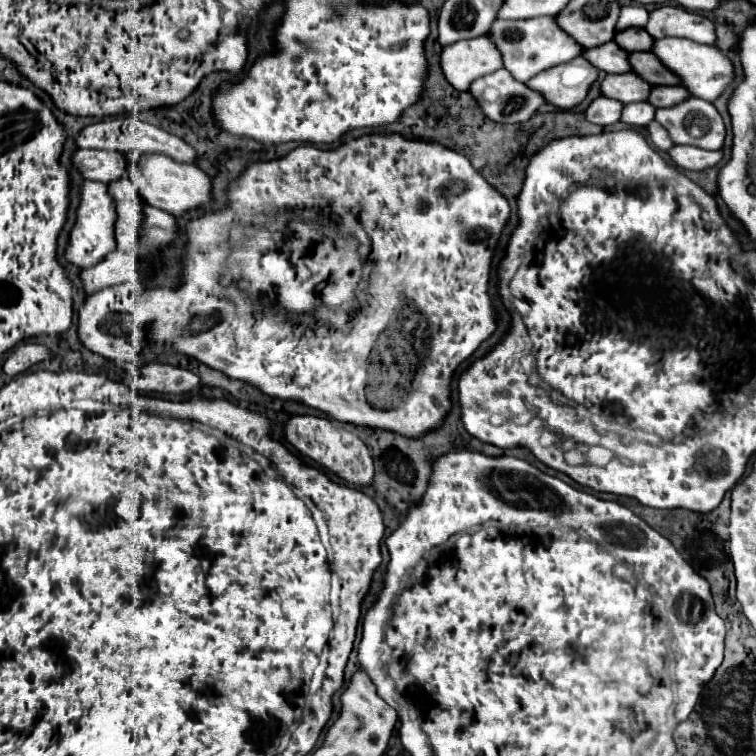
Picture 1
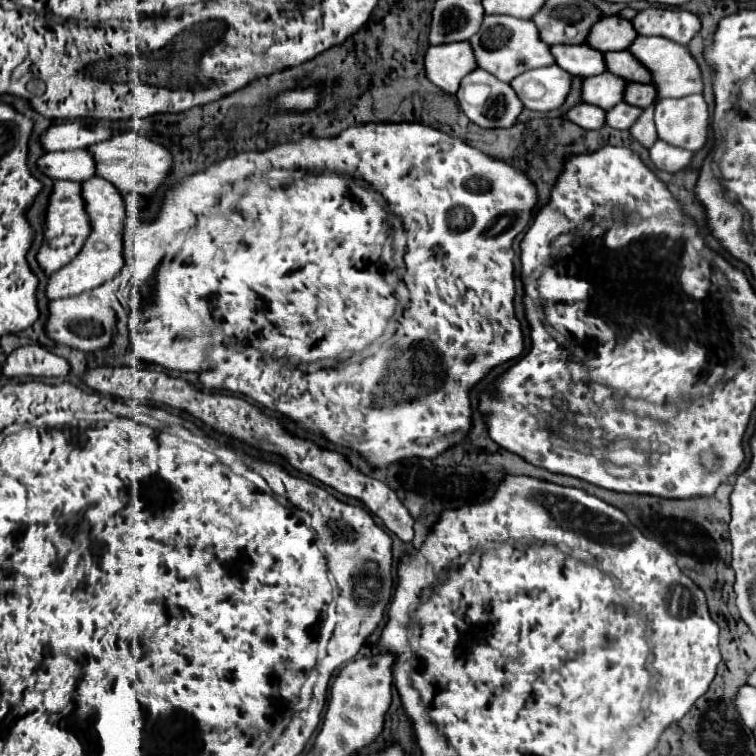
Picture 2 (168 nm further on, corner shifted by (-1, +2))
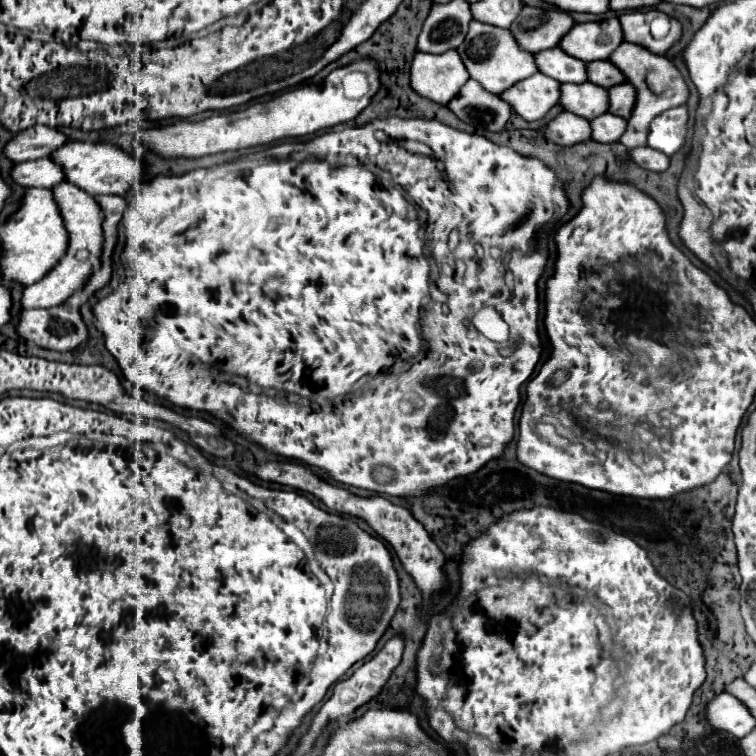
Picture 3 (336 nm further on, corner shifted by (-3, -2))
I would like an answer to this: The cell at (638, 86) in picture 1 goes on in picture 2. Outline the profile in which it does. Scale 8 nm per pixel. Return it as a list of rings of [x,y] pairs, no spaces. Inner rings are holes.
[[[610,72],[584,78],[582,82],[582,102],[598,106],[602,110],[610,110],[614,104],[622,102],[622,84],[618,76],[610,76]]]

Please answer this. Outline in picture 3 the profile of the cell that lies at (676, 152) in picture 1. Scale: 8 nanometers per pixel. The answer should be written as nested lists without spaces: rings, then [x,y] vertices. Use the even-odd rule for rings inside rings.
[[[650,146],[634,148],[634,150],[630,150],[630,156],[638,166],[642,166],[646,170],[652,170],[652,172],[664,172],[670,166],[670,158],[662,152],[658,152],[658,150],[650,148]]]

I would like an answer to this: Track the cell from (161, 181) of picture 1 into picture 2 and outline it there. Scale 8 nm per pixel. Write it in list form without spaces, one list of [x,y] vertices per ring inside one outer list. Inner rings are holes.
[[[122,132],[118,136],[112,136],[104,142],[92,144],[88,150],[96,162],[96,176],[108,180],[114,184],[122,194],[138,192],[144,196],[150,196],[158,190],[166,174],[172,170],[172,156],[170,152],[158,144],[152,142],[146,136],[140,136],[136,132]]]

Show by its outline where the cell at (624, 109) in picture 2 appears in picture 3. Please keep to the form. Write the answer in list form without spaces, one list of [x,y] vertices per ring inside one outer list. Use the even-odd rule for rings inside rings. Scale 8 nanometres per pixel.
[[[610,112],[598,116],[592,120],[592,140],[602,142],[602,144],[612,144],[618,142],[620,136],[624,134],[628,120],[622,116],[612,116]]]

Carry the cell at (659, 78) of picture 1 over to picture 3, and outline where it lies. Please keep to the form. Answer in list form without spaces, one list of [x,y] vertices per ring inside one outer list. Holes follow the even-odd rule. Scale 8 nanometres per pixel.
[[[598,60],[588,64],[588,78],[590,82],[602,86],[602,88],[612,88],[616,84],[624,84],[626,76],[620,74],[620,68],[616,68],[610,60]]]

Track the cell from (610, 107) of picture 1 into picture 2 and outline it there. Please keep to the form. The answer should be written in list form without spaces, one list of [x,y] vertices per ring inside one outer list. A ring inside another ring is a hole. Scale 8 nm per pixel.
[[[578,104],[578,106],[570,108],[564,118],[568,118],[570,122],[574,122],[576,126],[580,126],[584,130],[598,130],[604,126],[604,116],[606,116],[606,112],[598,106]]]

